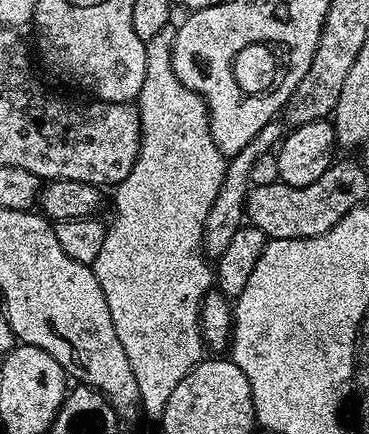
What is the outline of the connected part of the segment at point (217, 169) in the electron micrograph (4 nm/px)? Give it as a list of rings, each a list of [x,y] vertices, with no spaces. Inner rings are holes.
[[[169,26],[163,28],[160,33],[154,34],[146,42],[146,76],[145,84],[141,88],[138,97],[140,110],[140,152],[136,155],[134,166],[130,174],[122,183],[115,185],[116,192],[116,213],[112,216],[112,224],[107,225],[108,233],[106,242],[102,242],[102,250],[96,261],[90,265],[92,272],[98,278],[98,286],[102,286],[102,294],[106,294],[106,306],[110,306],[110,322],[114,322],[114,330],[118,333],[118,342],[122,342],[122,350],[126,350],[126,358],[130,358],[130,370],[134,370],[134,379],[138,381],[138,394],[140,395],[140,406],[143,415],[163,417],[166,410],[166,402],[178,382],[186,378],[193,368],[205,359],[206,347],[203,334],[200,332],[200,308],[203,306],[204,296],[210,291],[214,284],[214,268],[211,263],[202,255],[204,243],[204,223],[210,214],[210,206],[214,206],[214,198],[218,198],[218,190],[224,181],[224,165],[226,158],[214,144],[214,138],[210,134],[208,125],[208,107],[205,106],[203,98],[189,88],[184,88],[182,82],[174,74],[172,69],[172,43],[176,37],[176,28]]]

